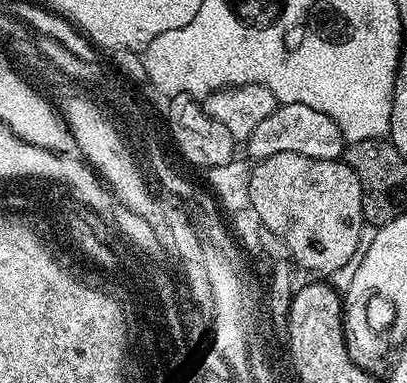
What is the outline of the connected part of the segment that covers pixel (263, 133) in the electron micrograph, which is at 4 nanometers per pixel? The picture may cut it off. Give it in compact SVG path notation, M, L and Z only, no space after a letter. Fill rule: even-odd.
M309 104L276 105L273 116L269 116L253 128L245 140L246 157L251 160L277 156L277 152L297 152L297 156L313 156L313 160L342 159L345 139L341 128L325 112L309 108Z

